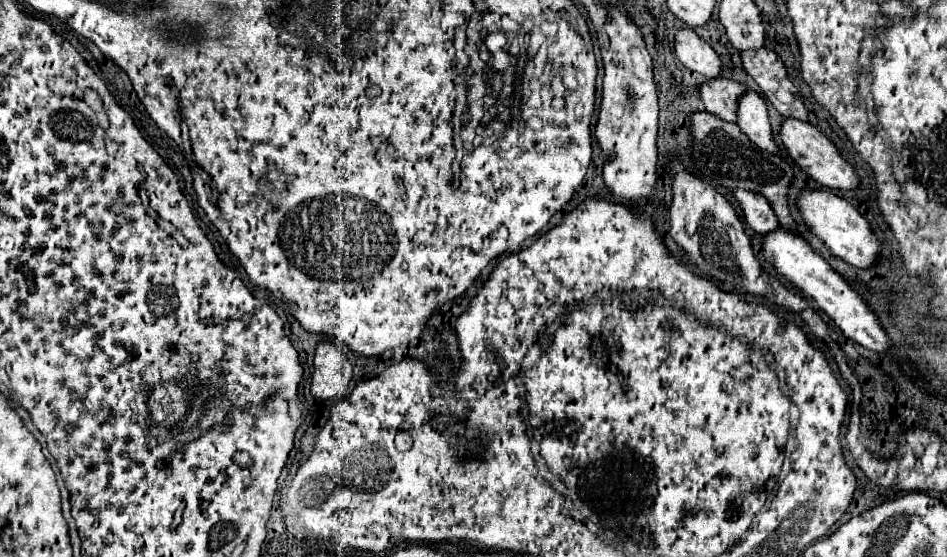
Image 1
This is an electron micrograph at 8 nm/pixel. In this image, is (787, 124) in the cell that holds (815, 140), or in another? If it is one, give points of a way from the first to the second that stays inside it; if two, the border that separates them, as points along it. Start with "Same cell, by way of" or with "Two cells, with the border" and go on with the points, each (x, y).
Same cell, by way of (789, 128)

